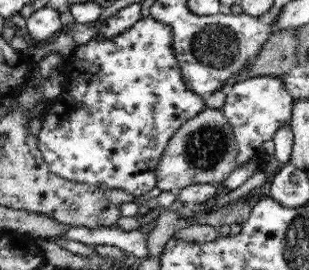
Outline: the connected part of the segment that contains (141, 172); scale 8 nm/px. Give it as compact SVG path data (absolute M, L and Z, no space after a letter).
M151 16L141 18L136 22L131 29L112 37L112 39L91 39L86 45L77 45L74 55L66 57L63 61L64 69L60 69L60 75L64 76L62 81L62 93L60 97L49 100L46 104L44 112L40 114L42 127L37 135L37 144L43 159L49 166L52 173L63 177L66 180L88 184L106 190L124 189L126 193L132 193L134 196L140 196L142 193L152 191L157 187L156 169L160 159L164 154L168 141L175 134L175 131L189 119L198 115L205 106L205 97L197 95L188 89L187 84L182 77L181 68L176 60L176 55L173 49L173 32L170 25L165 25L160 21L156 21Z

